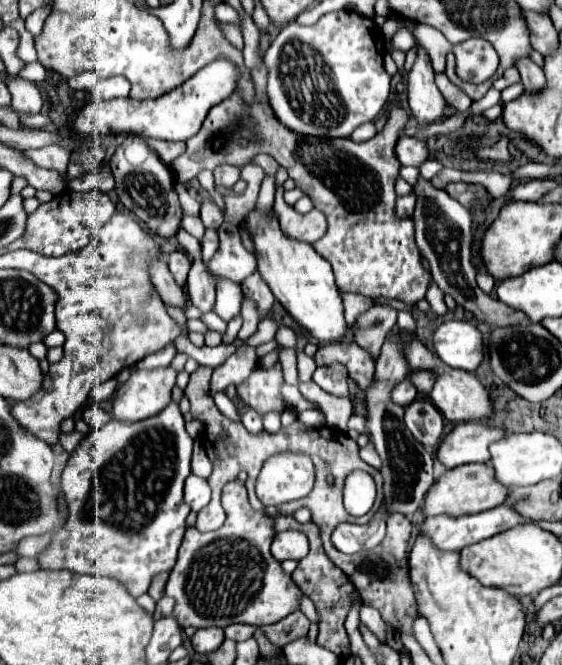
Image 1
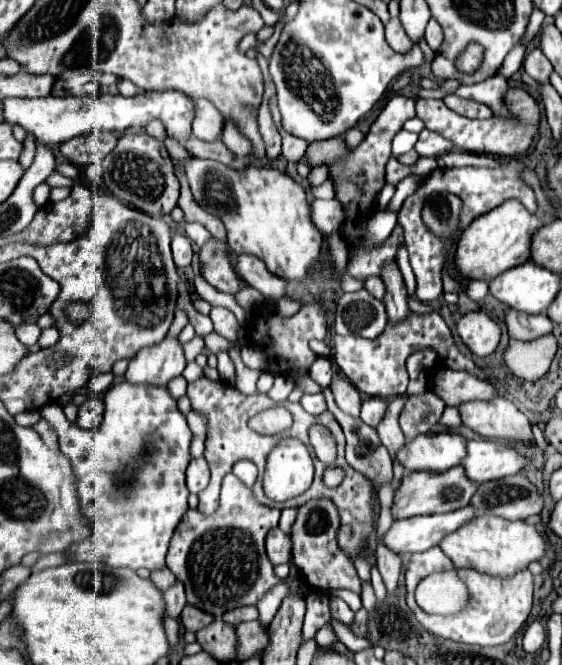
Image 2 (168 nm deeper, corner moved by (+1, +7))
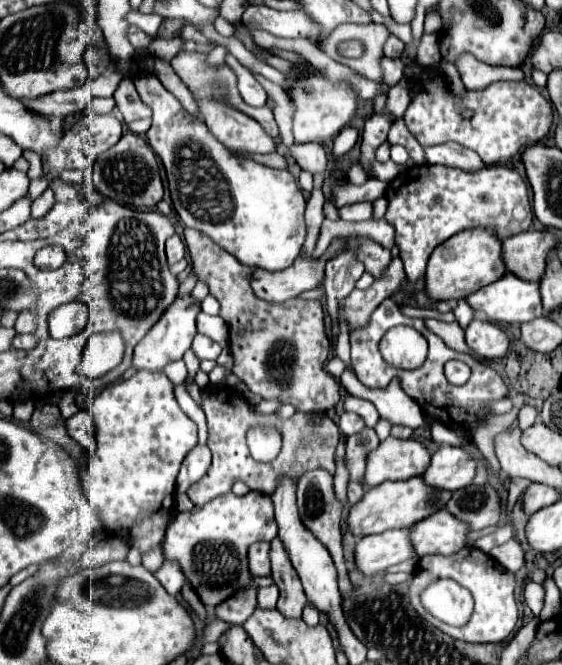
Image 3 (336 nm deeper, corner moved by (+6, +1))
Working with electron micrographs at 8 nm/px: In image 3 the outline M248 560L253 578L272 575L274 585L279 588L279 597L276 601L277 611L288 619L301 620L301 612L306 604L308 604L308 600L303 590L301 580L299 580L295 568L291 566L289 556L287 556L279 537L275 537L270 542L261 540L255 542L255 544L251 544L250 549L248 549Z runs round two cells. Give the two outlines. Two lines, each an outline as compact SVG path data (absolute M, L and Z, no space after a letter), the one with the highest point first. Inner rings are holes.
M279 537L270 541L270 558L272 579L279 588L279 597L276 608L279 613L288 619L301 620L303 608L308 604L301 580L291 566L289 556L285 552Z
M261 540L248 549L249 568L253 578L272 575L270 542Z

